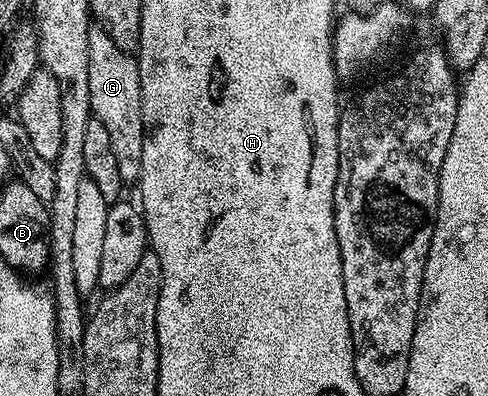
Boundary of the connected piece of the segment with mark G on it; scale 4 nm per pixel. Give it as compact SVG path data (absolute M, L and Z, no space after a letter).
M99 28L89 32L88 83L92 117L102 120L114 147L114 160L118 163L118 176L125 184L136 184L142 172L142 144L144 143L144 117L140 99L140 64L129 51L118 48L110 36Z

